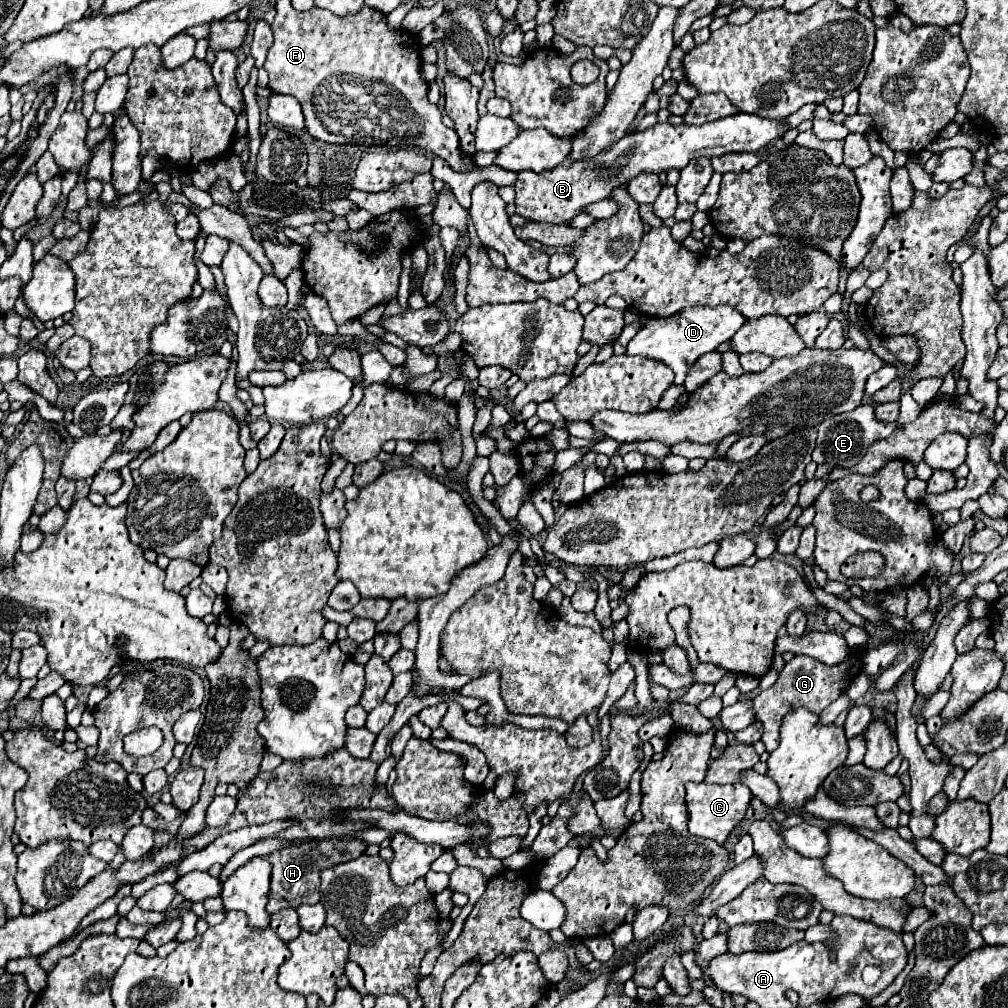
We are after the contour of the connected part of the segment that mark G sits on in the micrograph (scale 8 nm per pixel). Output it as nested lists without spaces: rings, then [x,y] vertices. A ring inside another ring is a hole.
[[[851,652],[851,656],[837,664],[837,666],[827,666],[811,656],[795,656],[791,662],[787,662],[777,678],[777,682],[763,690],[761,694],[755,696],[753,700],[753,708],[757,712],[757,718],[763,724],[763,738],[761,742],[765,744],[767,752],[773,752],[779,744],[779,726],[781,720],[787,712],[795,710],[795,708],[807,708],[815,714],[821,714],[831,702],[835,702],[849,686],[849,682],[861,672],[861,652]]]

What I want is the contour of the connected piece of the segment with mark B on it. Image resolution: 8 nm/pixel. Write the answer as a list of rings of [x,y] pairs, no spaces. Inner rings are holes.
[[[735,114],[701,126],[673,126],[655,124],[643,132],[627,132],[621,140],[593,156],[593,160],[563,160],[549,172],[521,170],[515,180],[515,206],[517,214],[533,222],[569,224],[589,204],[611,196],[617,184],[629,184],[641,172],[661,174],[669,170],[683,170],[691,160],[699,156],[723,156],[727,152],[757,152],[771,140],[785,134],[785,124],[779,120],[759,118],[755,114]]]

